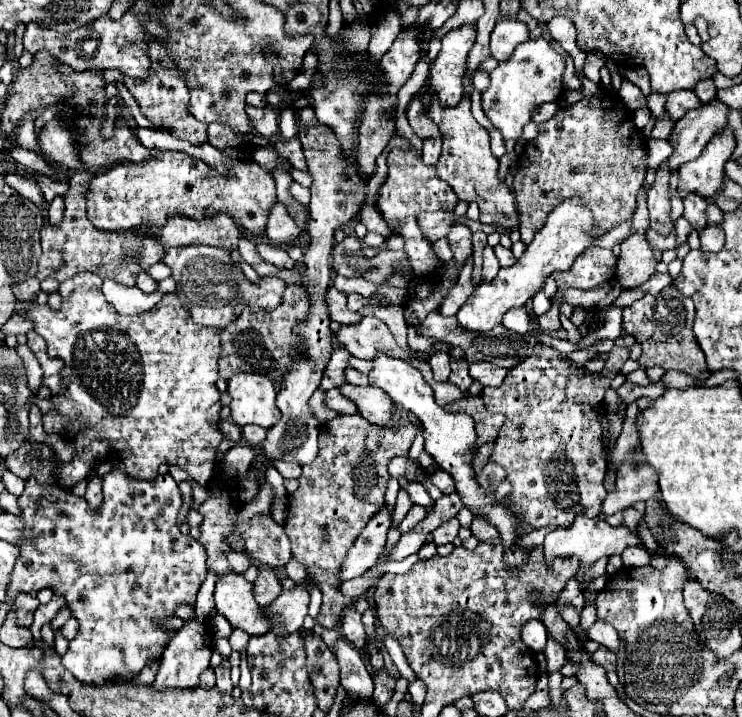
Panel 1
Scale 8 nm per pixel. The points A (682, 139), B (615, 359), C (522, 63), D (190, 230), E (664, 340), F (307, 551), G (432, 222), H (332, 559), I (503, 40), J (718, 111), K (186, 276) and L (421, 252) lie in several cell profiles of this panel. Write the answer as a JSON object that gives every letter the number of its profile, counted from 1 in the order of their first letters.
{"A":1,"B":2,"C":3,"D":4,"E":5,"F":6,"G":7,"H":6,"I":8,"J":1,"K":9,"L":10}

